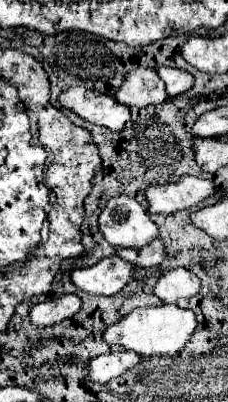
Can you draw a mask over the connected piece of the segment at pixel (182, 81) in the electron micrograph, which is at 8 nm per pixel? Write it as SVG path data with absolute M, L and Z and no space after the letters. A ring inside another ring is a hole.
M160 67L158 75L166 83L166 91L168 91L170 97L178 97L178 95L190 91L192 85L194 85L194 77L188 71L184 71L184 69Z

